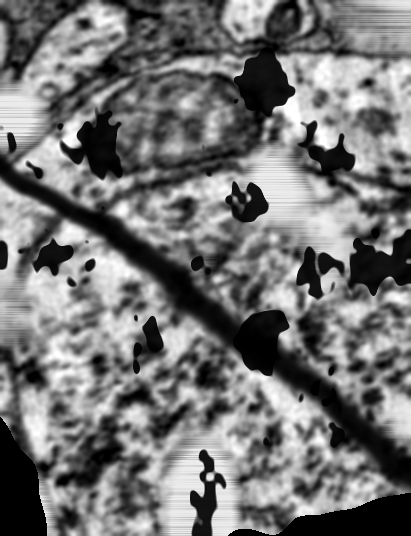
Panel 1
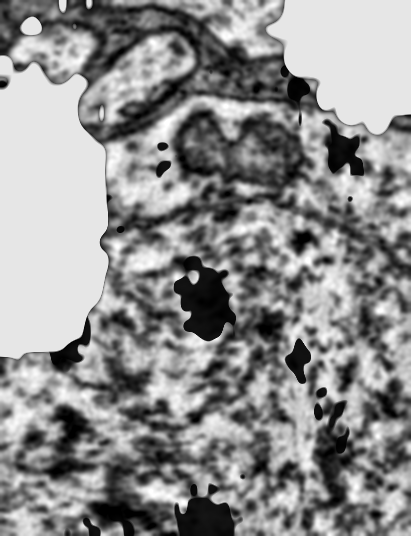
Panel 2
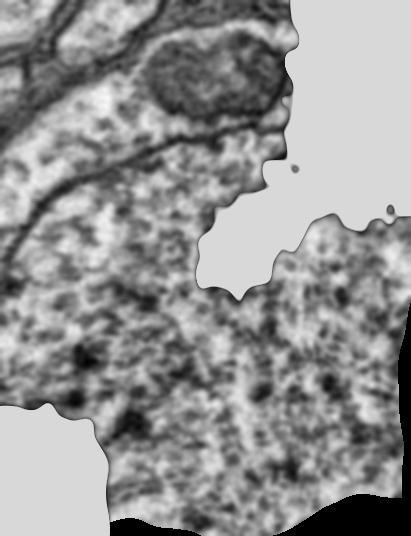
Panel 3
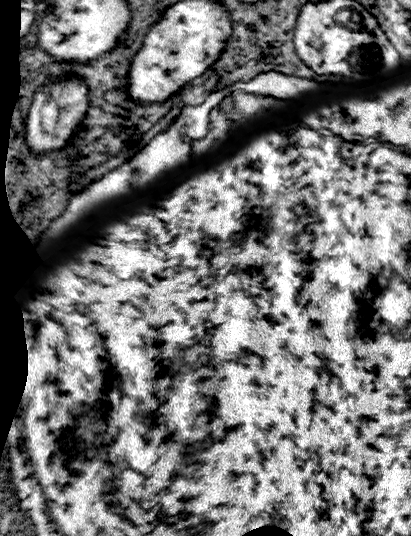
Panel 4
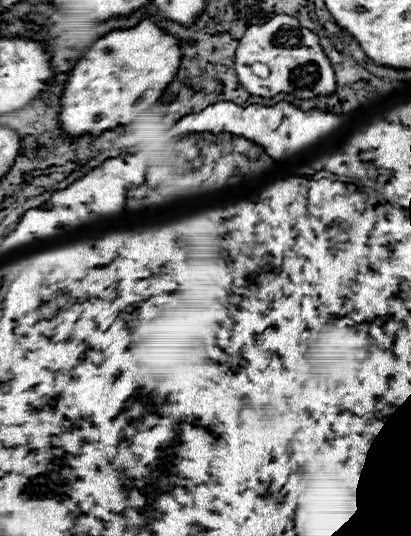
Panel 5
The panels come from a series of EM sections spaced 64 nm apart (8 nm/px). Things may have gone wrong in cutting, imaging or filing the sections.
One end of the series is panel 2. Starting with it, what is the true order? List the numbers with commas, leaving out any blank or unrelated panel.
2, 3, 1, 4, 5

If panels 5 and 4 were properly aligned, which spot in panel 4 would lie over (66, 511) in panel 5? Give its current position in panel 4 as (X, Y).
(98, 474)

